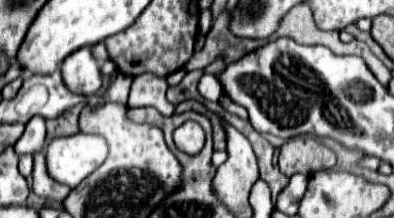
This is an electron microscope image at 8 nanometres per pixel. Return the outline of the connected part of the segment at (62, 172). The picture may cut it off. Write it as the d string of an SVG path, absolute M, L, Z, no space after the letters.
M86 133L58 137L46 147L46 169L54 181L74 189L104 163L106 155L108 145L102 137Z

